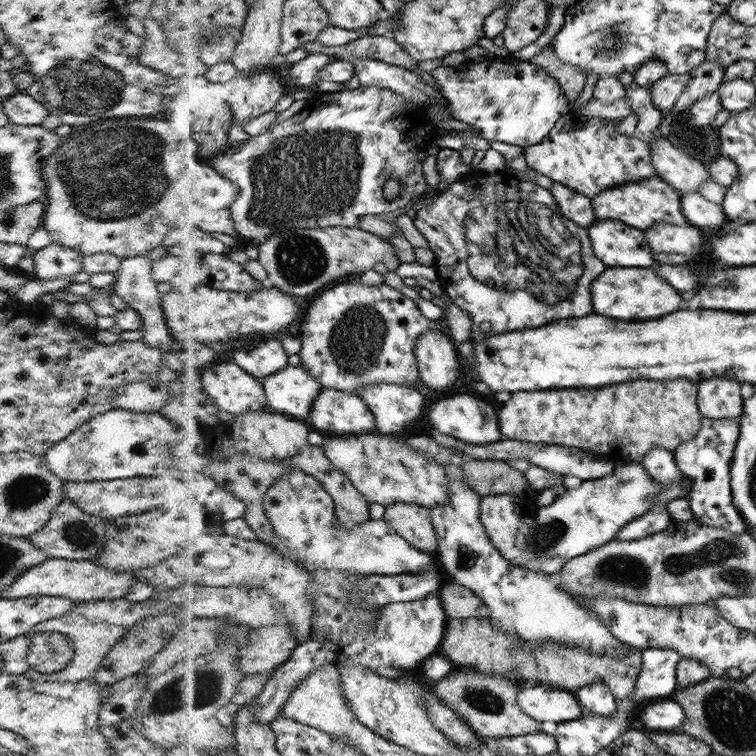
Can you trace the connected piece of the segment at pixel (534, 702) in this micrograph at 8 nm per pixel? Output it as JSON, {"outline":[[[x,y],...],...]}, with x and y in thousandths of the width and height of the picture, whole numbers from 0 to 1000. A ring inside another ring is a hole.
{"outline":[[[712,903],[687,911],[685,930],[698,947],[717,955],[750,956],[770,950],[770,937],[751,913],[728,913],[728,907]]]}

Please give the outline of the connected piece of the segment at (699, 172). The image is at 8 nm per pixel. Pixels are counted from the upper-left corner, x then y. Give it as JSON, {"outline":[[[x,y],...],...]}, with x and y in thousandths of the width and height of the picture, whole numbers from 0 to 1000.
{"outline":[[[870,180],[858,190],[870,235],[882,239],[899,258],[923,253],[940,235],[926,212],[897,198],[882,184]]]}

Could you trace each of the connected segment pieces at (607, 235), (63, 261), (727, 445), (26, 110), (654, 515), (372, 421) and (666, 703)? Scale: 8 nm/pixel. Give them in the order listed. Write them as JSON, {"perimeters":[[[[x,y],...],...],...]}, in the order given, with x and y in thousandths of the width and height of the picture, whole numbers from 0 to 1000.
{"perimeters":[[[[788,291],[783,302],[778,302],[778,312],[783,312],[783,324],[788,339],[799,344],[804,352],[860,352],[862,333],[857,336],[849,328],[852,307],[836,299],[828,299],[817,291]]],[[[70,320],[44,335],[46,362],[44,366],[58,372],[89,366],[97,369],[99,362],[108,358],[108,336],[101,329]]],[[[930,553],[925,574],[899,586],[890,601],[898,623],[915,632],[915,643],[907,660],[917,685],[934,696],[960,700],[970,705],[988,701],[987,692],[968,665],[968,644],[966,644],[966,614],[976,579],[976,556]]],[[[21,122],[4,132],[4,144],[13,163],[54,165],[65,152],[63,144],[33,122]]],[[[865,667],[857,677],[839,687],[815,708],[815,714],[847,714],[876,704],[890,689],[884,680],[881,667]]],[[[429,513],[413,538],[411,563],[442,574],[478,575],[500,571],[499,552],[478,521]]],[[[889,923],[870,926],[852,934],[844,946],[856,968],[886,970],[902,960],[906,954],[906,939]]]]}

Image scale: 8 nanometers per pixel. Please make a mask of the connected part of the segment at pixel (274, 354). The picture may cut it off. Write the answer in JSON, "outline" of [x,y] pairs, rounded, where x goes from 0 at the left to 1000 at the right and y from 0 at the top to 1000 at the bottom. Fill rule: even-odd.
{"outline":[[[360,447],[360,450],[344,455],[332,466],[325,466],[325,463],[312,466],[311,475],[313,481],[325,491],[348,501],[381,485],[384,468],[373,450]]]}

